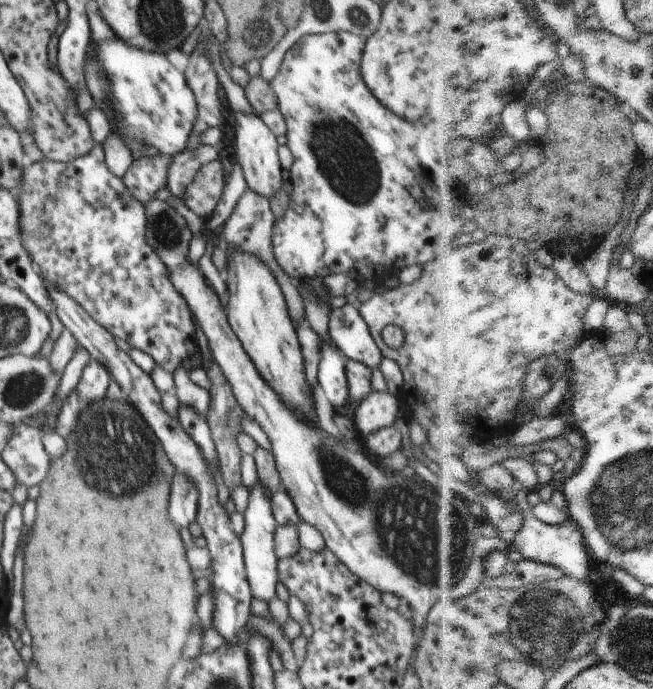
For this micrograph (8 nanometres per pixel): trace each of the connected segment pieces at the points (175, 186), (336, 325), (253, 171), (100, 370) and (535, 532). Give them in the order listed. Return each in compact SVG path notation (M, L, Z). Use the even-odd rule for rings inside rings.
M202 145L192 152L175 156L172 164L168 166L167 188L172 196L183 199L186 194L186 187L192 184L203 164L218 159L219 149L210 145Z
M346 303L342 307L331 309L328 326L330 338L344 355L362 362L368 368L380 368L384 356L358 308Z
M235 112L234 114L234 150L236 153L236 162L240 164L247 188L264 196L268 200L282 189L284 184L282 178L282 166L278 156L278 142L274 133L260 119L259 115L250 114L250 112Z
M91 358L82 371L82 378L76 389L80 398L90 406L92 402L100 402L106 398L106 390L111 381L110 373L102 363Z
M525 486L515 492L516 503L520 504L523 509L524 524L516 534L512 548L518 550L520 554L524 554L526 559L562 568L567 576L586 580L590 576L590 554L588 554L589 545L582 525L572 518L562 524L548 524L546 521L540 520L534 514L533 506L526 500L528 492L530 490Z

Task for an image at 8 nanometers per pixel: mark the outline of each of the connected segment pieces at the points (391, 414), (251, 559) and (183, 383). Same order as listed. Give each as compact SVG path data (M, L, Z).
M371 391L358 402L354 421L361 434L368 436L376 430L398 424L400 399L386 391Z
M258 480L252 490L249 490L248 506L243 512L244 531L240 535L244 564L246 566L246 580L251 590L251 596L269 603L276 596L278 584L277 556L274 548L274 532L277 522L273 516L271 498L266 494L266 488Z
M196 348L196 352L194 352L190 358L186 358L186 360L174 370L173 377L175 380L174 390L180 404L182 406L190 406L190 408L192 408L196 414L200 414L200 416L206 416L208 406L210 406L209 391L194 384L189 377L191 370L201 368L202 360L202 352L200 352L200 348Z

